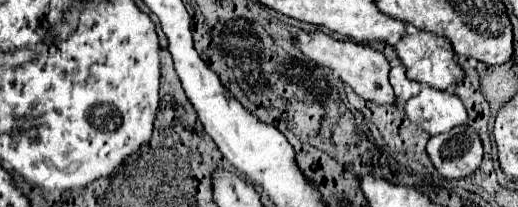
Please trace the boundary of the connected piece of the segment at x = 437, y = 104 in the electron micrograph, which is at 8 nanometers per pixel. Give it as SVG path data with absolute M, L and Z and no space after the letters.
M424 86L418 96L408 100L404 112L412 124L420 126L430 136L468 122L466 108L456 94L434 90L430 86Z

